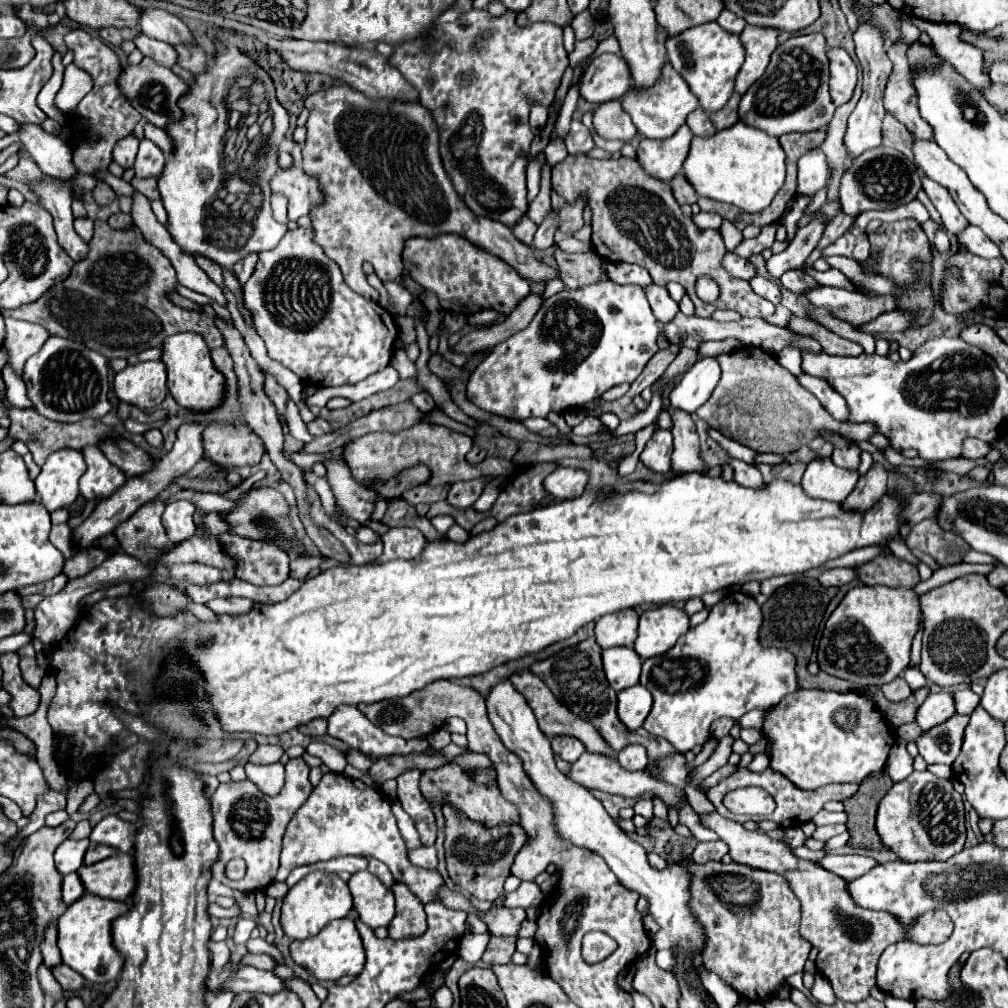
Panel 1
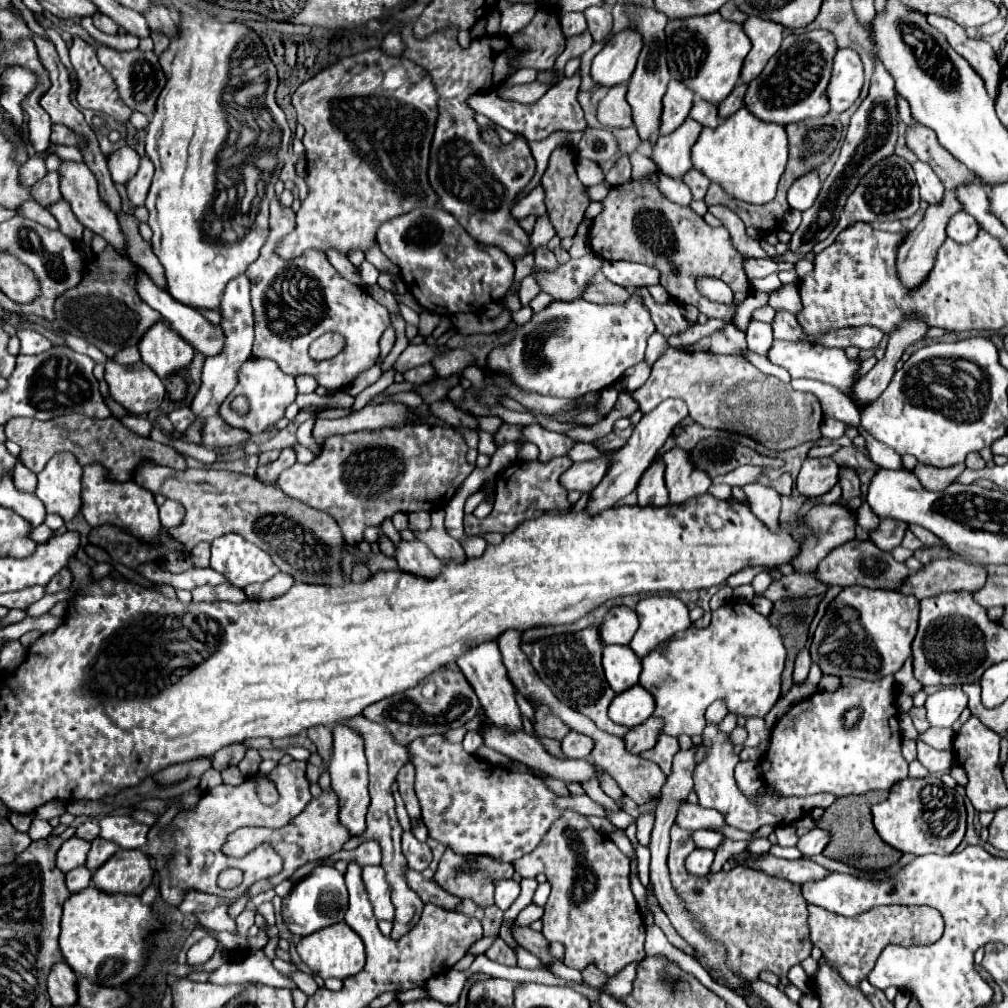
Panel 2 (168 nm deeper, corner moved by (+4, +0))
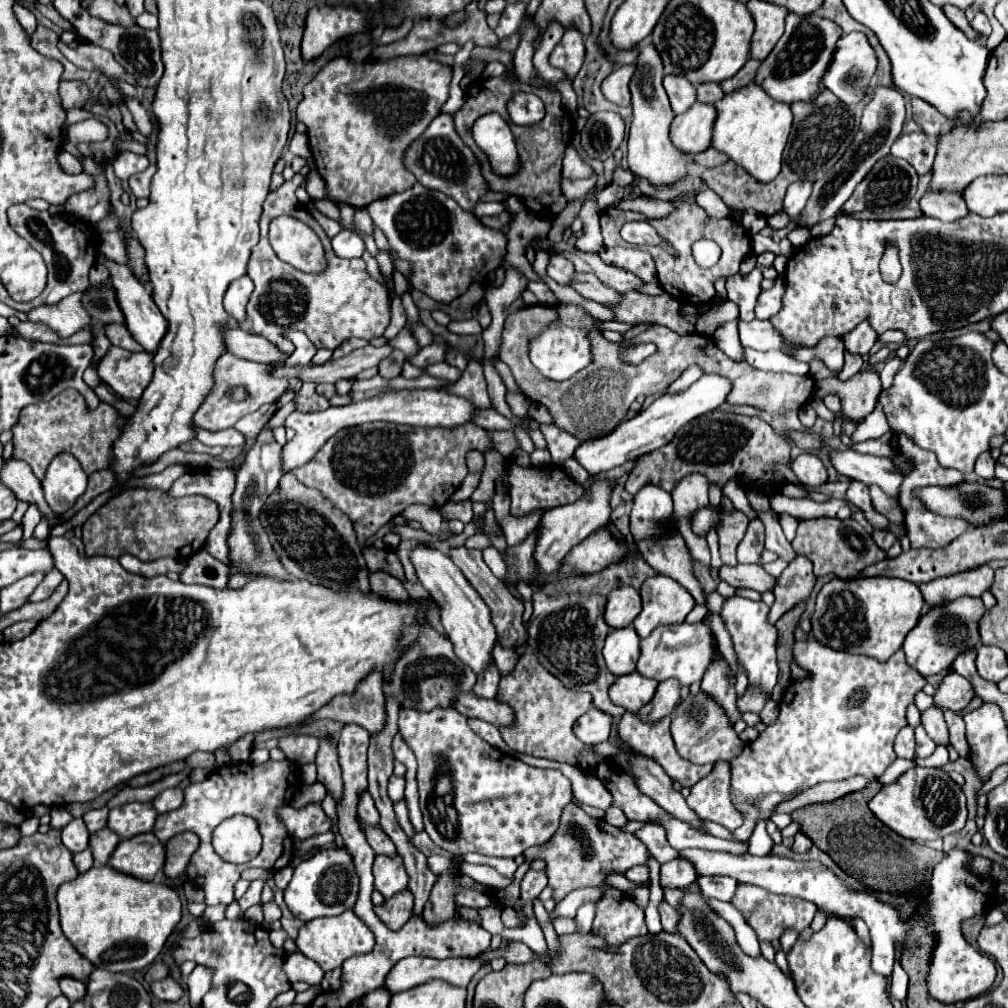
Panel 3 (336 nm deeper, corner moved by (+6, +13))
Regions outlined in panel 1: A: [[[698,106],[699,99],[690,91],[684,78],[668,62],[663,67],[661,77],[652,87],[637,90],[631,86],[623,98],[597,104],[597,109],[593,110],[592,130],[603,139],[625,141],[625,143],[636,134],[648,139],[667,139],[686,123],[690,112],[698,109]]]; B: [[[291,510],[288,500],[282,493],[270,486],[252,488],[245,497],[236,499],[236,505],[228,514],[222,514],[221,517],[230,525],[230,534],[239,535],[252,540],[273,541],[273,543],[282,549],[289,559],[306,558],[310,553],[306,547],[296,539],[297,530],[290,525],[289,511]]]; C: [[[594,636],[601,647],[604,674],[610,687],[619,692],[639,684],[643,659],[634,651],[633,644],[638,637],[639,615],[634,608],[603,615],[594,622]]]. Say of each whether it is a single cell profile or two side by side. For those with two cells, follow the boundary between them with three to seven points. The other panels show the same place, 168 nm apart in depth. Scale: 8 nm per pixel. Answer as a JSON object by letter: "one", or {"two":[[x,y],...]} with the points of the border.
{"A":{"two":[[621,99],[621,106],[629,115],[637,133]]},"B":"one","C":{"two":[[632,646],[617,645],[601,650]]}}

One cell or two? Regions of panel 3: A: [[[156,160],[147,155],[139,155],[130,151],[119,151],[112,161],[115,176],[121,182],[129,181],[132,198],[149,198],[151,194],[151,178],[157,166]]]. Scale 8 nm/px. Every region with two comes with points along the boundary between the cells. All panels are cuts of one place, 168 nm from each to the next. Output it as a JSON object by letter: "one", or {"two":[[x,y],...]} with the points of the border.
{"A":{"two":[[150,159],[148,165],[142,171],[132,175],[129,180]]}}

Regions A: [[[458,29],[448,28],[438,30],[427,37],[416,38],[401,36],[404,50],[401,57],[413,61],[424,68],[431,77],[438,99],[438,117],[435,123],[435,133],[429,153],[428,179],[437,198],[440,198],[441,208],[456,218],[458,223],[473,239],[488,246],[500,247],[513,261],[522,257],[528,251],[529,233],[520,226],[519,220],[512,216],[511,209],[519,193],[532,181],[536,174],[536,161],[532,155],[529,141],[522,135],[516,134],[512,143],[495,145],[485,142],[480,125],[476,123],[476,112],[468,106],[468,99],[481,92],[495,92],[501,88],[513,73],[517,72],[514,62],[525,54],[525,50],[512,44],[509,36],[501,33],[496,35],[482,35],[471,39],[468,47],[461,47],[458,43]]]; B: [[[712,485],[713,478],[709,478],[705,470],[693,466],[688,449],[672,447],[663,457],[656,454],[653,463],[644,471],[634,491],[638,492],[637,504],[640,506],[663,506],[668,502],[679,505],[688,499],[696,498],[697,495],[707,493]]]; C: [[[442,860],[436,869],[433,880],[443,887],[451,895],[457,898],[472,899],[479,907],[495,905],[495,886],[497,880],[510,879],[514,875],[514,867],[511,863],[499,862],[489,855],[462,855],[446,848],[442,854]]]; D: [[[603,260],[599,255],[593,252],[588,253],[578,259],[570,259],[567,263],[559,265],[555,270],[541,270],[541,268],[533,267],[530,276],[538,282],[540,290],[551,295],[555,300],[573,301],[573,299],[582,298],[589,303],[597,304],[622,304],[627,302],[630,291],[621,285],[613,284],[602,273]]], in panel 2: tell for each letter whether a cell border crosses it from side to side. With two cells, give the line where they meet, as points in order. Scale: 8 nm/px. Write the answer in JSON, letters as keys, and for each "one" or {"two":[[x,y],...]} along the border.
{"A":"one","B":{"two":[[662,457],[664,483],[669,501]]},"C":"one","D":{"two":[[600,270],[591,277],[587,285],[580,292],[581,297]]}}

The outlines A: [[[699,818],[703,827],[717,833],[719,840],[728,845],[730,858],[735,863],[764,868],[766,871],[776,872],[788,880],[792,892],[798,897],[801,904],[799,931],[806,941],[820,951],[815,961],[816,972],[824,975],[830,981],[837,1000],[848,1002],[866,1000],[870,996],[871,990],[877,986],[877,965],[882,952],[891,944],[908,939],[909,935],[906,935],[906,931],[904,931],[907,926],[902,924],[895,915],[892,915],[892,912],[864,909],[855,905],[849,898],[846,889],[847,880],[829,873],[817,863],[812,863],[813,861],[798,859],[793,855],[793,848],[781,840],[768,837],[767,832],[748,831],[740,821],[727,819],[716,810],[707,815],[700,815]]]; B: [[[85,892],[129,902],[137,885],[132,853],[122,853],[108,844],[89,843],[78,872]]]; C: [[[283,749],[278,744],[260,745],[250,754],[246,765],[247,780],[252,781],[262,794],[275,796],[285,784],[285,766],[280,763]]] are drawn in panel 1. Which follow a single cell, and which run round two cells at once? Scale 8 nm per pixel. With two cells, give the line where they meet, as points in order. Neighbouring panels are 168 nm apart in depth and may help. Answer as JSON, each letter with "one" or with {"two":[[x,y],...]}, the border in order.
{"A":"one","B":{"two":[[118,852],[95,863],[84,864]]},"C":{"two":[[248,762],[265,765],[278,762]]}}

